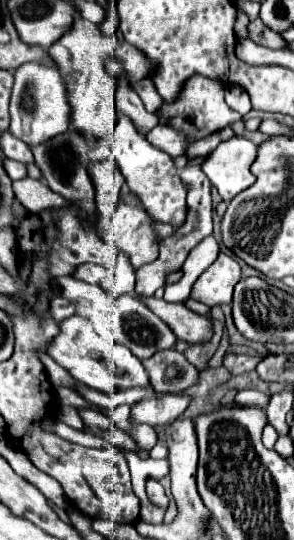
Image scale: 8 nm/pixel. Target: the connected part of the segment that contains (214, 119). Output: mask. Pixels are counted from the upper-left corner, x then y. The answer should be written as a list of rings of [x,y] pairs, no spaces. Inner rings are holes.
[[[193,76],[189,82],[185,82],[183,90],[181,90],[181,98],[173,104],[163,104],[161,112],[159,112],[159,118],[161,118],[161,124],[169,124],[173,126],[175,130],[179,132],[185,132],[189,138],[193,140],[199,140],[199,138],[205,138],[209,136],[211,132],[219,130],[219,128],[225,128],[225,126],[231,126],[233,122],[237,122],[239,118],[243,118],[241,114],[233,112],[227,104],[225,104],[225,86],[221,86],[219,82],[213,82],[209,78],[201,78],[201,76]]]

